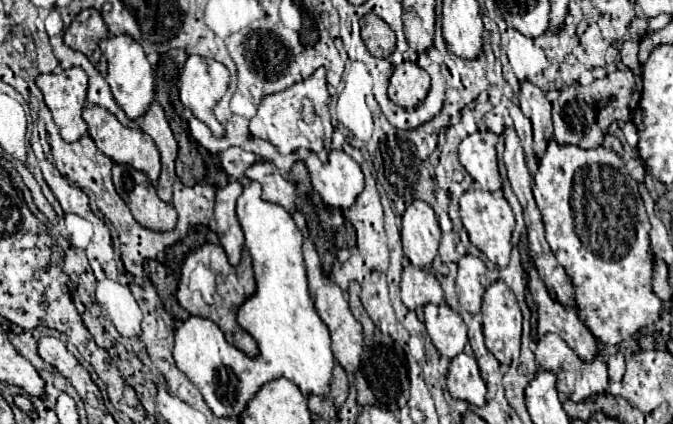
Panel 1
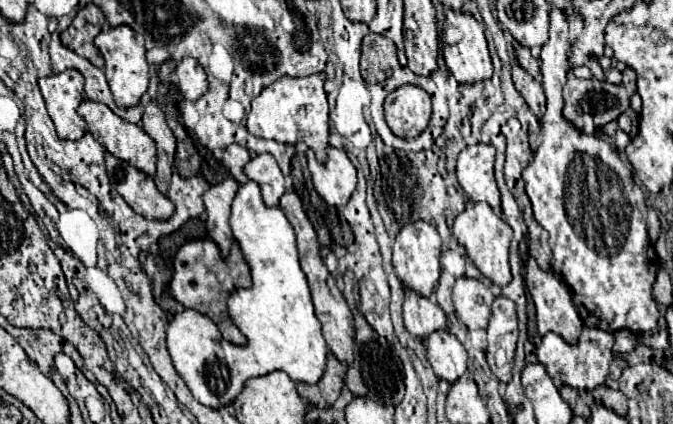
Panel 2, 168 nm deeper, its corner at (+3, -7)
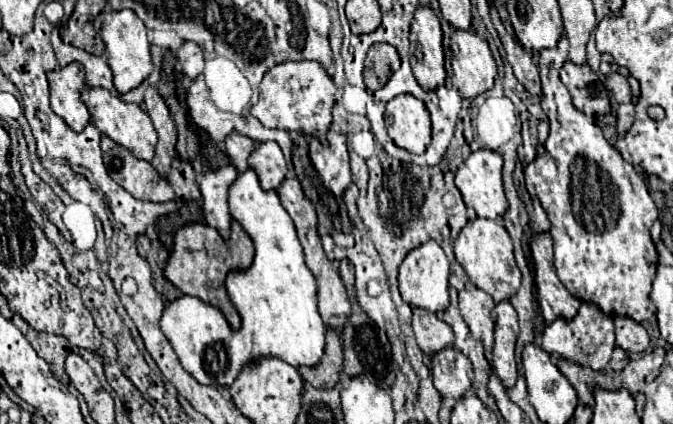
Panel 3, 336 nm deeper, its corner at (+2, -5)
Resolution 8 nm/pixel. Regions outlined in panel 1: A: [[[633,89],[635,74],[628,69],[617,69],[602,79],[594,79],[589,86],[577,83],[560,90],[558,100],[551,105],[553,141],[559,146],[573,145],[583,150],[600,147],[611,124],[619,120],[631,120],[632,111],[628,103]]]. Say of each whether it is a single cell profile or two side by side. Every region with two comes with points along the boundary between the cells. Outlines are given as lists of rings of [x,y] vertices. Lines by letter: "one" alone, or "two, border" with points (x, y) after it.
A: one

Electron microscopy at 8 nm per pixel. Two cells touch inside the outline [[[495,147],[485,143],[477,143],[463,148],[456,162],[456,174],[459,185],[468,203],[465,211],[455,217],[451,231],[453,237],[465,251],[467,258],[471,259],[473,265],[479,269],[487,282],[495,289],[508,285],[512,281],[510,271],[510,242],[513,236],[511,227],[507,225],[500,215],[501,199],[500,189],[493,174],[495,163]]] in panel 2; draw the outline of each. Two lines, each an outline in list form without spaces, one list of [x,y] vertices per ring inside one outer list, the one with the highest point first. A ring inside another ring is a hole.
[[[485,143],[463,148],[456,160],[456,177],[468,203],[488,203],[496,214],[500,214],[500,189],[493,174],[495,150],[492,144]]]
[[[467,203],[465,211],[457,215],[452,224],[451,231],[454,239],[467,251],[467,258],[471,259],[487,282],[497,290],[508,285],[512,281],[512,273],[509,269],[509,247],[513,231],[501,215],[496,214],[488,203]]]

